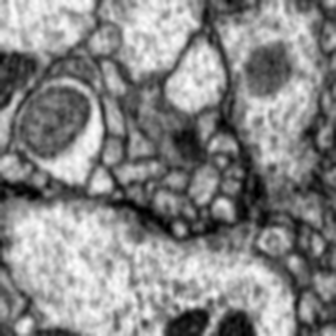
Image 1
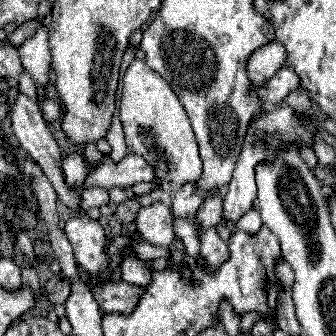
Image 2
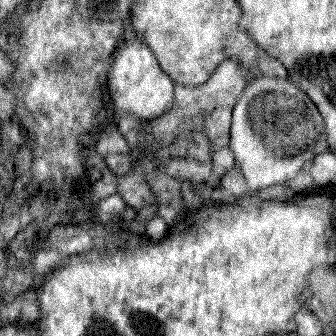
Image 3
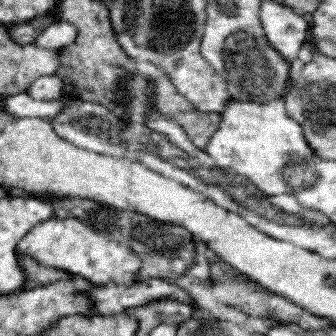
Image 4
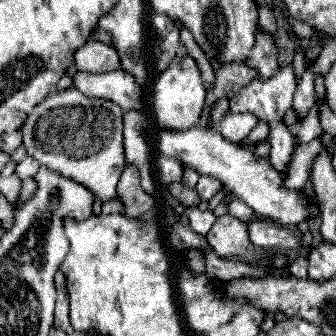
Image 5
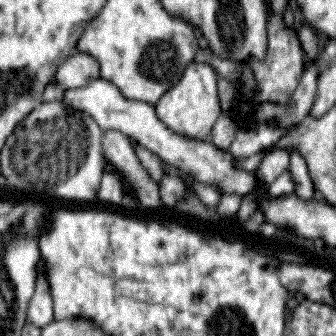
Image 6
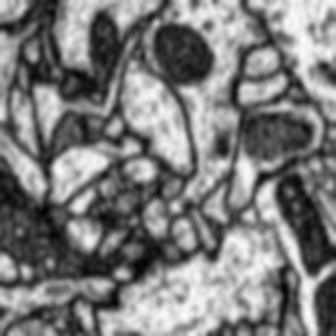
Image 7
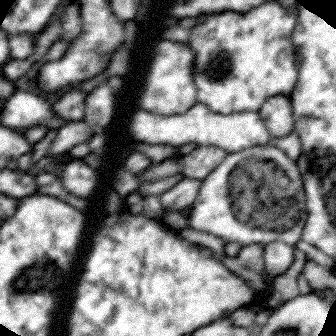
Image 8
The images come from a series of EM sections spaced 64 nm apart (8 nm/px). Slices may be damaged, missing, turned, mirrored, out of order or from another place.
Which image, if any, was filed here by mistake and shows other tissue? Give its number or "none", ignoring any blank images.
4

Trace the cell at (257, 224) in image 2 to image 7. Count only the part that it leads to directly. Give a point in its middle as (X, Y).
(248, 217)

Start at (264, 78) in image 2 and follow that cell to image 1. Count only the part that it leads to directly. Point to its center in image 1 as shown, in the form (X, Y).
(105, 42)

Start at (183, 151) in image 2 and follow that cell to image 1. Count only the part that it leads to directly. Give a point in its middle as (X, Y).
(201, 82)

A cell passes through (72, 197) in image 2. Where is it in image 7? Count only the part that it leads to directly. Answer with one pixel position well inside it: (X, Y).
(23, 125)

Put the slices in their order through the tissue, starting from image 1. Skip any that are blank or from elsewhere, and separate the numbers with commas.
1, 3, 8, 6, 5, 7, 2

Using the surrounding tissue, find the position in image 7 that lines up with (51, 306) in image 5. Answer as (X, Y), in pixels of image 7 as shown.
(306, 308)

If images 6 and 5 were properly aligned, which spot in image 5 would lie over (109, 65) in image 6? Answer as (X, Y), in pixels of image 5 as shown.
(132, 50)

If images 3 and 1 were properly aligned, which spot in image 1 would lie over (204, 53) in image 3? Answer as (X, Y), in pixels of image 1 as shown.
(131, 53)

